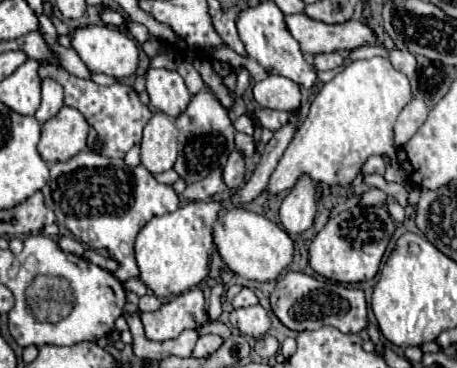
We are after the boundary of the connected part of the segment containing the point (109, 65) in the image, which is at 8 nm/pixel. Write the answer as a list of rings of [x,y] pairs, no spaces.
[[[85,27],[85,29],[77,29],[73,33],[73,49],[81,57],[81,61],[89,67],[89,71],[111,75],[117,81],[133,77],[137,73],[137,67],[139,67],[137,45],[133,43],[133,39],[129,35],[125,35],[123,31],[117,31],[115,27],[113,29],[111,27]]]

